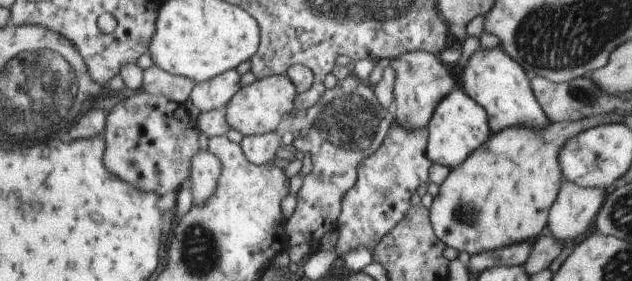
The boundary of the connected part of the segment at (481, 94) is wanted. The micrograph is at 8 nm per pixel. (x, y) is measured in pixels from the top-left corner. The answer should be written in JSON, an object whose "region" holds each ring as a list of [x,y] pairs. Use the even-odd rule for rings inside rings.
{"region":[[[481,47],[471,56],[463,71],[461,88],[466,95],[473,97],[489,113],[489,125],[492,133],[503,132],[510,128],[547,128],[550,123],[544,109],[537,101],[529,79],[521,64],[517,64],[499,47],[482,50]]]}

